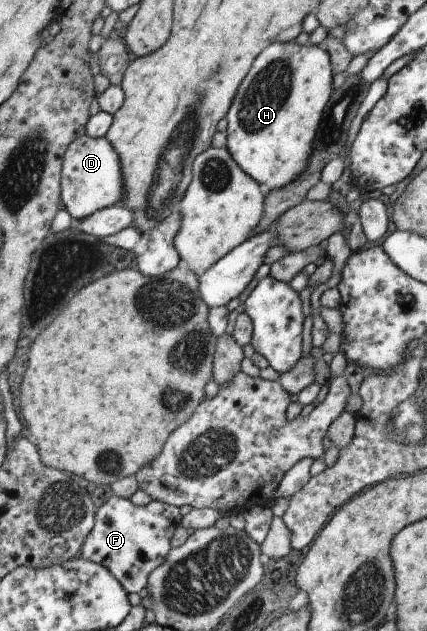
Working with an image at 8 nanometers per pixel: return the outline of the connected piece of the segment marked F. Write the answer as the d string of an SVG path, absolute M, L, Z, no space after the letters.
M112 496L95 510L93 527L80 547L79 557L103 565L128 594L137 594L146 587L151 571L163 563L177 525L178 516L170 504L151 500L147 505L136 506Z

